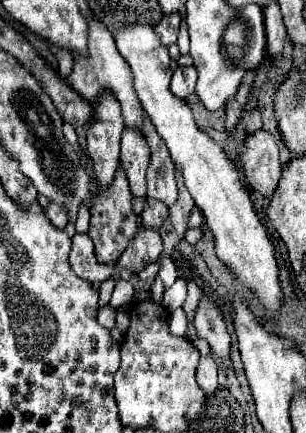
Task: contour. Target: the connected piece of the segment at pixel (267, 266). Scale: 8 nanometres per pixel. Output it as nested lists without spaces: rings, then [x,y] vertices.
[[[149,24],[125,26],[115,34],[115,42],[119,54],[131,66],[133,88],[143,110],[153,120],[159,136],[165,140],[173,162],[183,170],[185,186],[215,236],[219,260],[227,264],[229,270],[257,294],[257,298],[261,298],[271,314],[275,314],[281,304],[281,286],[277,280],[279,270],[273,256],[273,244],[255,214],[249,192],[241,184],[239,172],[235,170],[233,162],[227,158],[219,144],[215,144],[205,132],[195,126],[189,106],[169,90],[171,68],[167,48],[161,46],[161,40],[157,40],[157,34]]]

